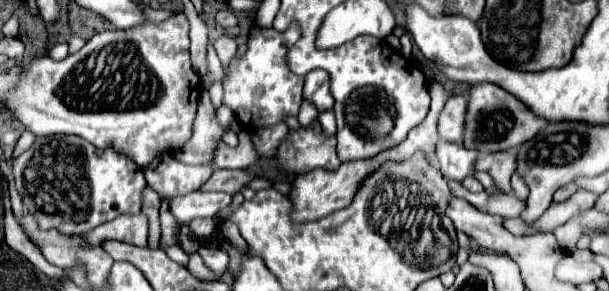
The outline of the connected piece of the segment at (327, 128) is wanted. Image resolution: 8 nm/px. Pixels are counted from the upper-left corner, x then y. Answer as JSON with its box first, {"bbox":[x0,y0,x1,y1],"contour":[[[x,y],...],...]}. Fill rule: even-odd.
{"bbox":[318,111,336,137],"contour":[[[332,111],[328,115],[318,115],[318,123],[322,125],[324,135],[332,137],[336,133],[336,121],[334,121],[334,113]]]}

